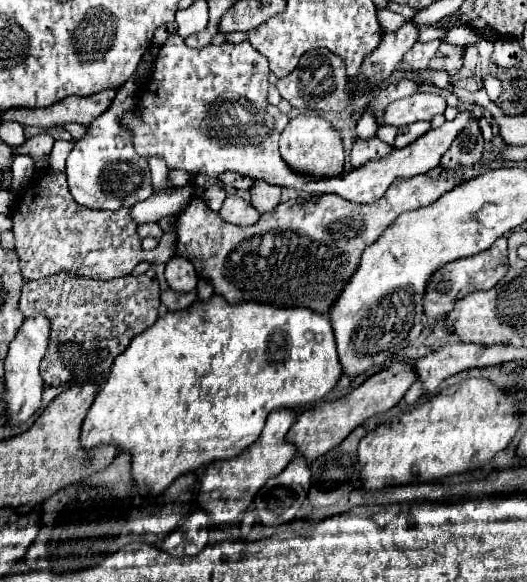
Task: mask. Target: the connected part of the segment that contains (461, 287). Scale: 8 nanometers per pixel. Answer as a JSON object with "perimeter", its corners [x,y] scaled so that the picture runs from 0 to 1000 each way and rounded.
{"perimeter":[[[949,407],[937,414],[937,421],[922,431],[915,431],[903,442],[888,442],[880,448],[861,448],[861,455],[846,455],[846,462],[831,462],[824,476],[816,479],[816,490],[808,493],[808,517],[805,534],[816,545],[846,545],[869,514],[877,514],[888,503],[899,500],[926,500],[934,497],[964,462],[964,442],[960,442],[960,407]]]}

